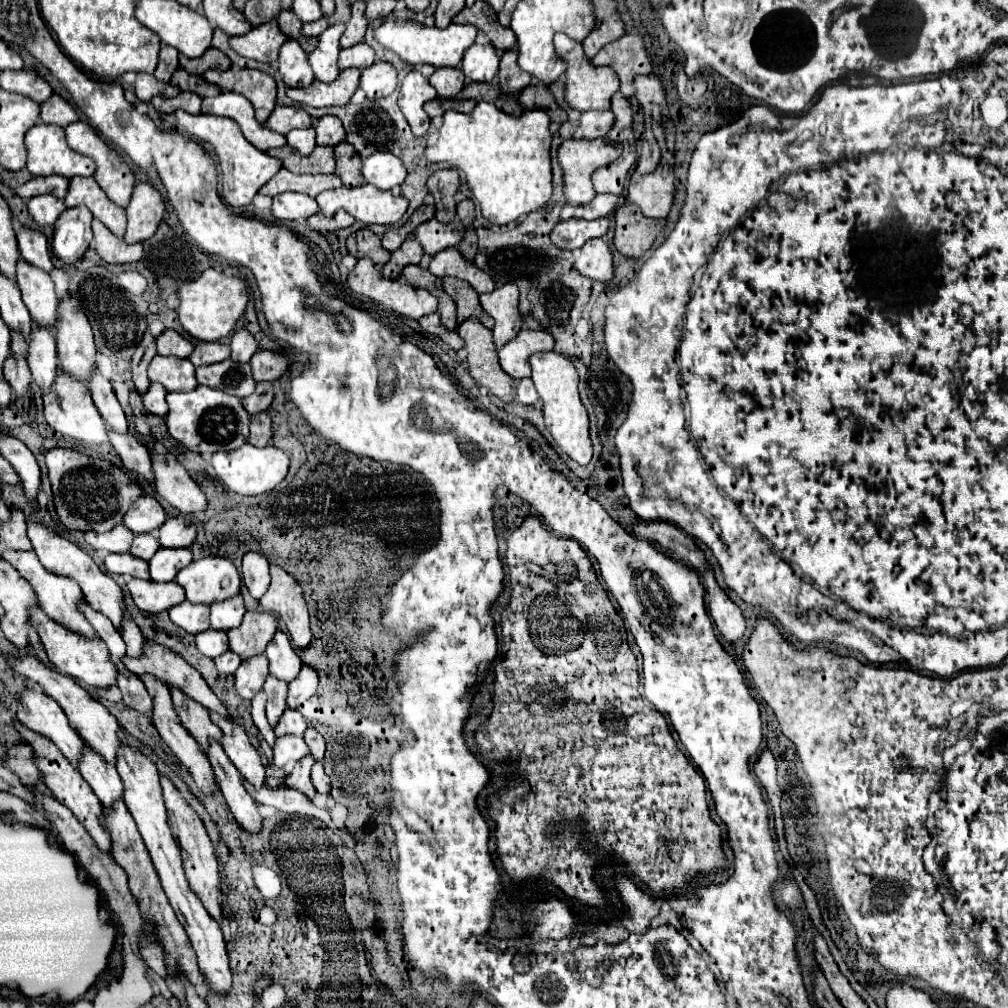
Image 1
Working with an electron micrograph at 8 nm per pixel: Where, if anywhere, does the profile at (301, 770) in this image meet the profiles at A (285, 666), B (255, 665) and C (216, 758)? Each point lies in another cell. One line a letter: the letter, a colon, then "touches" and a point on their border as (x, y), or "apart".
A: apart
B: apart
C: apart

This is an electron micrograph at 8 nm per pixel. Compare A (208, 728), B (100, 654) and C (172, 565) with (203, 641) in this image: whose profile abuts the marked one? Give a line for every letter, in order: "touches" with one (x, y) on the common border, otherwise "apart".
A: apart
B: apart
C: apart

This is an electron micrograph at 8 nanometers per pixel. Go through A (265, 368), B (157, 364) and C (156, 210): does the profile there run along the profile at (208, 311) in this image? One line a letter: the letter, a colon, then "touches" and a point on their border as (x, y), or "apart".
A: apart
B: apart
C: apart

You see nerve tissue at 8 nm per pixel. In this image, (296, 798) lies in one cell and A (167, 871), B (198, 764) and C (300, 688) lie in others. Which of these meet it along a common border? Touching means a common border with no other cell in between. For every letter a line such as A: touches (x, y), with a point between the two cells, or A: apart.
A: apart
B: apart
C: apart

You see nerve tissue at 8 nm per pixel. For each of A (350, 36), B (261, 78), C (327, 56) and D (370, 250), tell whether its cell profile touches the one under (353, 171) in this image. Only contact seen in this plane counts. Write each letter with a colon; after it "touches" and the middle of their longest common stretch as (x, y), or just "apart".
A: apart
B: apart
C: apart
D: apart

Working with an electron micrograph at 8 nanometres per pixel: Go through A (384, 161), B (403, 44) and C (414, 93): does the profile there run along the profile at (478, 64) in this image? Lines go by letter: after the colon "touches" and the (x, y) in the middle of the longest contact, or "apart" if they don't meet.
A: apart
B: touches (465, 52)
C: apart

